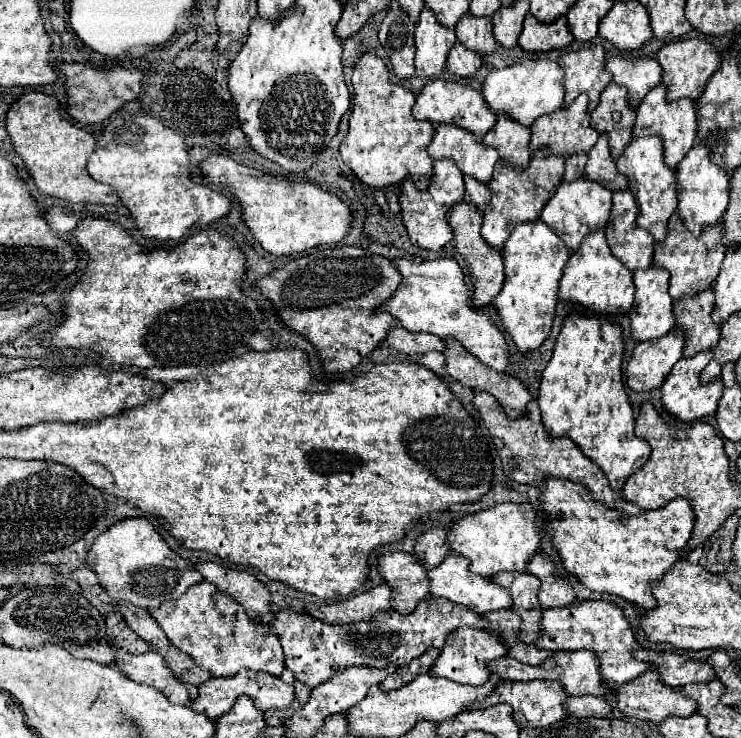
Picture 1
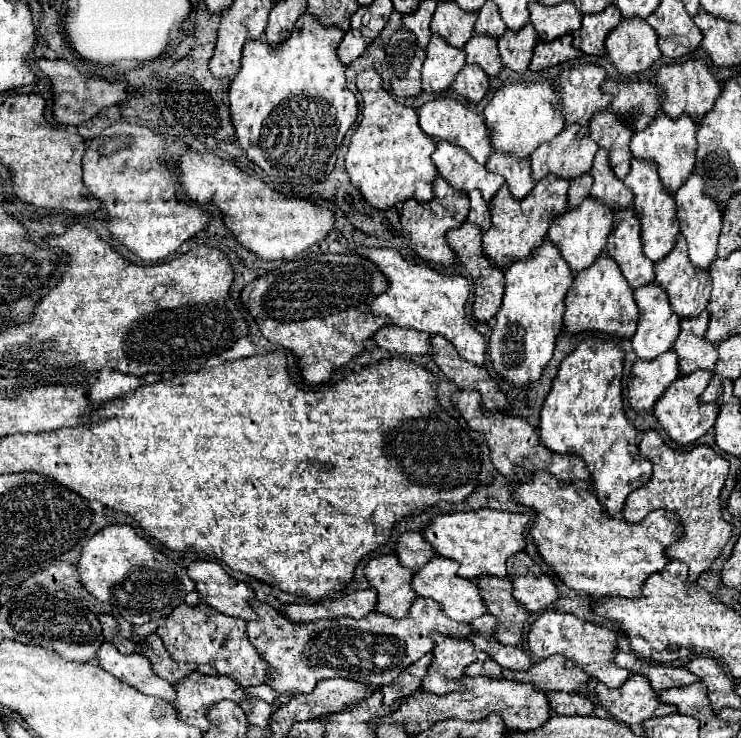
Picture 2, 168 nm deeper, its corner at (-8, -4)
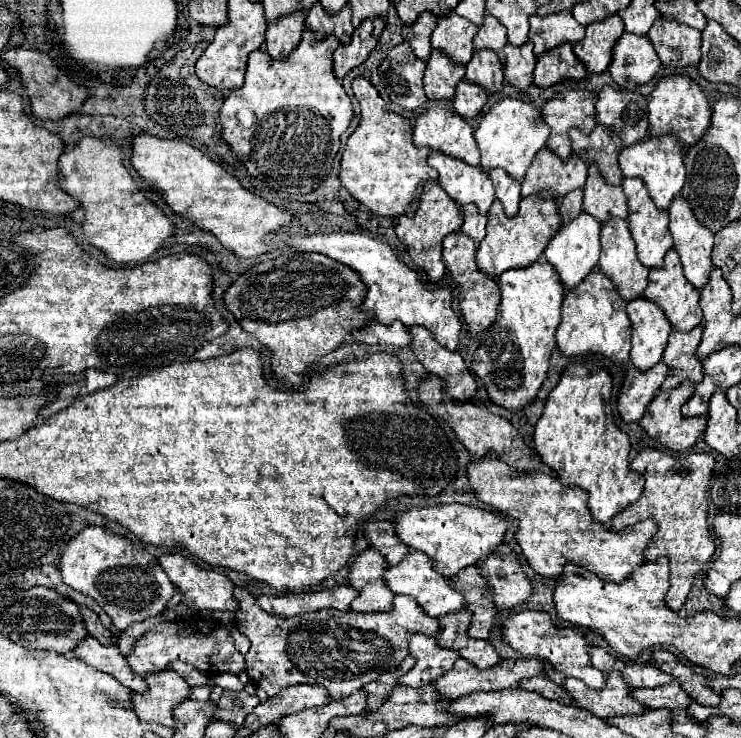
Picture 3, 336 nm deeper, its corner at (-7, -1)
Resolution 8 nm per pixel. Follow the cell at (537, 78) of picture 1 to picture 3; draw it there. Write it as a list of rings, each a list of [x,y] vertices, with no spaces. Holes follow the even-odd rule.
[[[503,98],[481,118],[475,130],[475,140],[481,152],[481,170],[489,172],[493,168],[503,168],[513,180],[523,180],[527,168],[531,166],[535,154],[545,146],[549,138],[549,126],[541,122],[541,112],[519,98]]]

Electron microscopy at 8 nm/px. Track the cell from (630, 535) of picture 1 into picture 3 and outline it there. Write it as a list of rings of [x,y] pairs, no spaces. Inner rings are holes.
[[[493,454],[473,460],[467,466],[467,478],[469,490],[477,496],[477,500],[507,518],[519,520],[515,540],[529,566],[545,578],[559,578],[565,564],[573,562],[593,570],[601,580],[621,582],[633,572],[633,568],[645,562],[643,550],[657,530],[653,520],[643,520],[621,532],[611,532],[603,524],[591,520],[585,490],[577,486],[563,486],[559,478],[543,472],[519,472]]]

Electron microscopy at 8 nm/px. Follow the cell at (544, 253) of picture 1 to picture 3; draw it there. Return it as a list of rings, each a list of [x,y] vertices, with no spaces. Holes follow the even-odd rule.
[[[539,258],[527,268],[513,268],[499,276],[501,304],[497,320],[483,332],[479,348],[471,358],[471,372],[483,382],[489,400],[507,410],[521,410],[531,404],[547,378],[551,350],[555,348],[553,334],[561,320],[563,288],[557,282],[557,272]]]

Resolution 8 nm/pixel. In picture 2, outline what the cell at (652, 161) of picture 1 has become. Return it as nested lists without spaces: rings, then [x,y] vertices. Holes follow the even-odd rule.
[[[632,159],[632,169],[626,175],[624,185],[628,189],[632,189],[632,193],[634,193],[634,211],[642,225],[642,243],[644,243],[646,257],[652,261],[666,257],[674,247],[676,235],[680,233],[680,221],[676,217],[674,195],[664,189],[658,169],[656,169],[656,163],[646,161],[646,159]]]

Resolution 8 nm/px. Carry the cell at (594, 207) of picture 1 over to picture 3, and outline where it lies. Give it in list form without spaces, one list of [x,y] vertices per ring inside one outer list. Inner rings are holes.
[[[581,212],[581,214],[575,218],[575,222],[571,222],[569,226],[563,226],[563,228],[553,236],[553,240],[547,244],[543,256],[545,256],[545,260],[555,268],[555,272],[559,274],[559,280],[561,280],[563,288],[571,290],[571,288],[579,286],[579,284],[587,278],[587,274],[595,270],[595,266],[597,266],[597,262],[599,262],[599,252],[601,252],[599,232],[601,232],[601,224],[599,224],[593,216]]]

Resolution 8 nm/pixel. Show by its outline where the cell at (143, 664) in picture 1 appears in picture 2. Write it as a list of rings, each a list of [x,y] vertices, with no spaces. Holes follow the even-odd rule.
[[[104,643],[98,653],[100,667],[118,677],[120,681],[136,687],[146,695],[162,697],[170,703],[176,701],[176,687],[166,679],[158,677],[152,669],[152,661],[140,653],[122,655],[112,643]]]

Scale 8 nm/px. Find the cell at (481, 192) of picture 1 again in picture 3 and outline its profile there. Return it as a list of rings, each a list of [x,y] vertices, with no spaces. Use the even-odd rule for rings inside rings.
[[[463,206],[463,228],[461,232],[467,234],[469,238],[473,238],[475,244],[479,244],[485,238],[485,224],[487,224],[487,216],[477,214],[475,206]]]

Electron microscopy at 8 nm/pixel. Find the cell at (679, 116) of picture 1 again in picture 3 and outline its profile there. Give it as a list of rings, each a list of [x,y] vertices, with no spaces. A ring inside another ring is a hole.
[[[673,136],[647,138],[645,142],[623,148],[619,154],[619,168],[623,178],[641,178],[649,190],[651,200],[659,210],[667,210],[669,202],[681,192],[685,182],[685,166],[683,166],[683,148]]]

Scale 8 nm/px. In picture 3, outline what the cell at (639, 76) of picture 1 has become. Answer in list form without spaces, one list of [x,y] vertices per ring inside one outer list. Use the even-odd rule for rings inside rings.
[[[605,86],[597,96],[595,112],[597,124],[611,128],[625,148],[645,140],[649,128],[645,96]]]

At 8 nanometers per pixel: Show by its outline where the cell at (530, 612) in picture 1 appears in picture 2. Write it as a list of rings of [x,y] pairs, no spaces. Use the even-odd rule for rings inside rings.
[[[480,577],[478,587],[482,591],[482,599],[488,605],[488,613],[498,617],[498,641],[504,645],[520,645],[524,639],[524,627],[530,619],[530,611],[514,599],[512,581],[508,581],[508,577]]]

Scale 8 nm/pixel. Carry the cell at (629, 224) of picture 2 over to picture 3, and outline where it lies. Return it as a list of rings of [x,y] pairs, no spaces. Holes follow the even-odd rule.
[[[623,218],[609,220],[609,224],[605,224],[603,230],[601,230],[601,258],[599,258],[599,272],[605,274],[605,276],[613,282],[615,290],[621,294],[621,298],[623,298],[625,302],[631,302],[631,300],[643,296],[643,292],[645,292],[649,270],[647,270],[645,266],[641,266],[641,262],[637,260],[635,242],[633,242],[633,238],[631,238],[629,224],[627,224],[627,220],[623,220]]]

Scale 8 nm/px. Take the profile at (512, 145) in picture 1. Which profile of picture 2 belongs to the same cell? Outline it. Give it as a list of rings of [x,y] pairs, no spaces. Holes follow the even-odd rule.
[[[494,153],[490,155],[486,167],[490,171],[498,171],[500,175],[504,175],[510,193],[518,199],[524,199],[536,185],[536,181],[532,179],[532,167],[530,167],[530,159],[520,159],[514,155],[504,155],[504,153]]]

